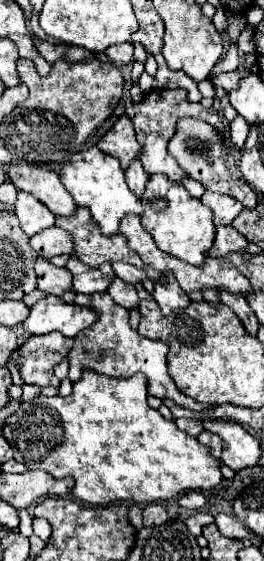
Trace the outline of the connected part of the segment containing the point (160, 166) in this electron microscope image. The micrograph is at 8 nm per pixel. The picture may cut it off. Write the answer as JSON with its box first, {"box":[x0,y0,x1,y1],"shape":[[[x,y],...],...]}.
{"box":[125,88,223,184],"shape":[[[157,88],[153,92],[145,94],[139,104],[127,100],[125,102],[125,114],[133,122],[133,128],[135,128],[135,134],[137,134],[137,142],[141,144],[141,156],[139,156],[139,160],[141,160],[145,172],[149,176],[153,176],[153,174],[165,174],[175,184],[183,184],[183,180],[187,178],[187,172],[177,164],[177,160],[167,150],[167,144],[169,144],[171,136],[175,134],[175,124],[177,124],[179,118],[207,120],[215,128],[217,136],[223,140],[223,122],[221,122],[219,114],[213,108],[203,108],[201,104],[191,104],[187,100],[187,92],[181,90],[181,88],[177,88],[177,90]]]}

